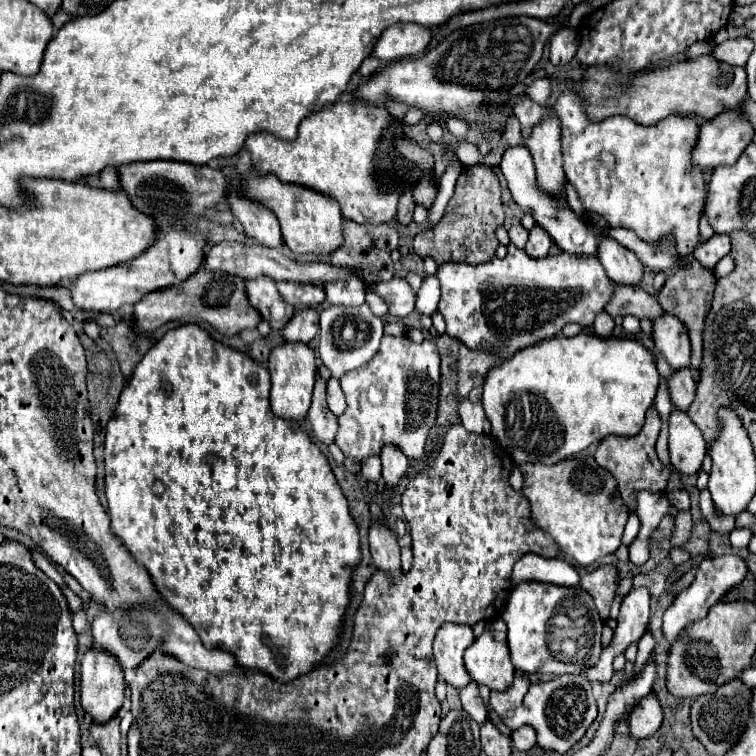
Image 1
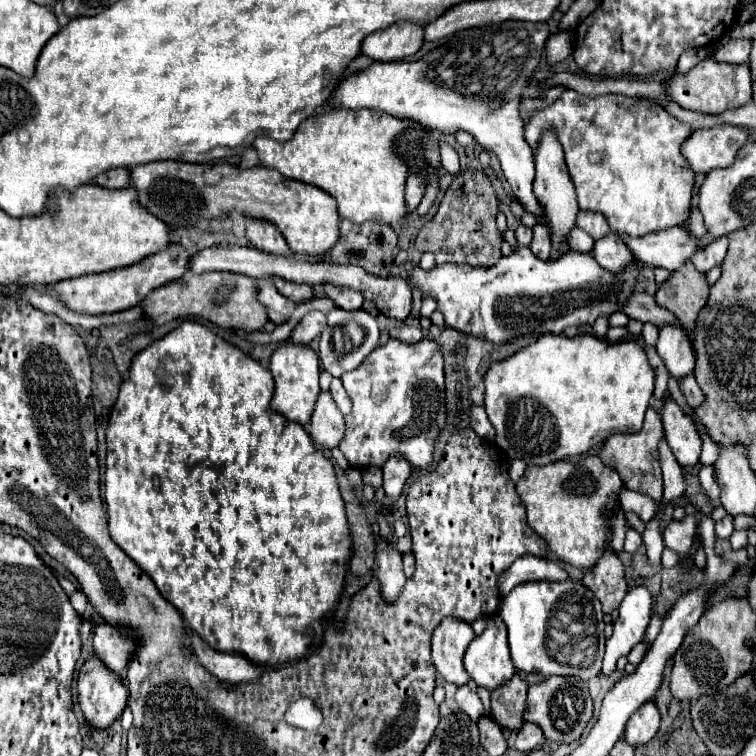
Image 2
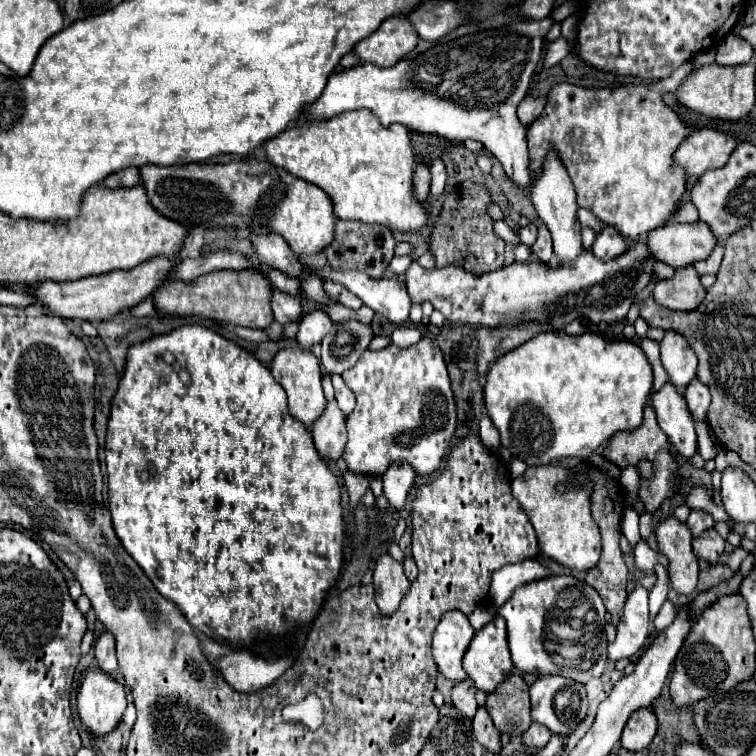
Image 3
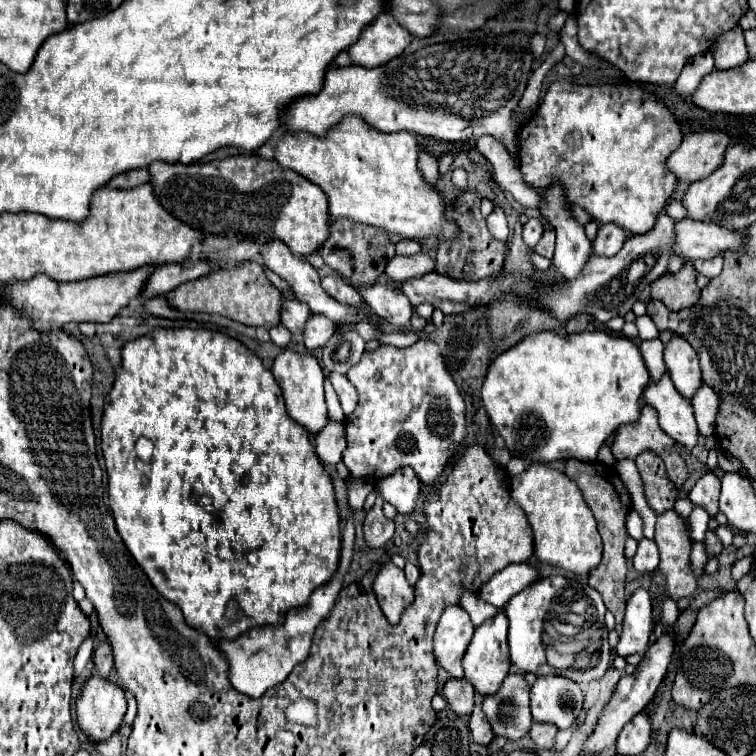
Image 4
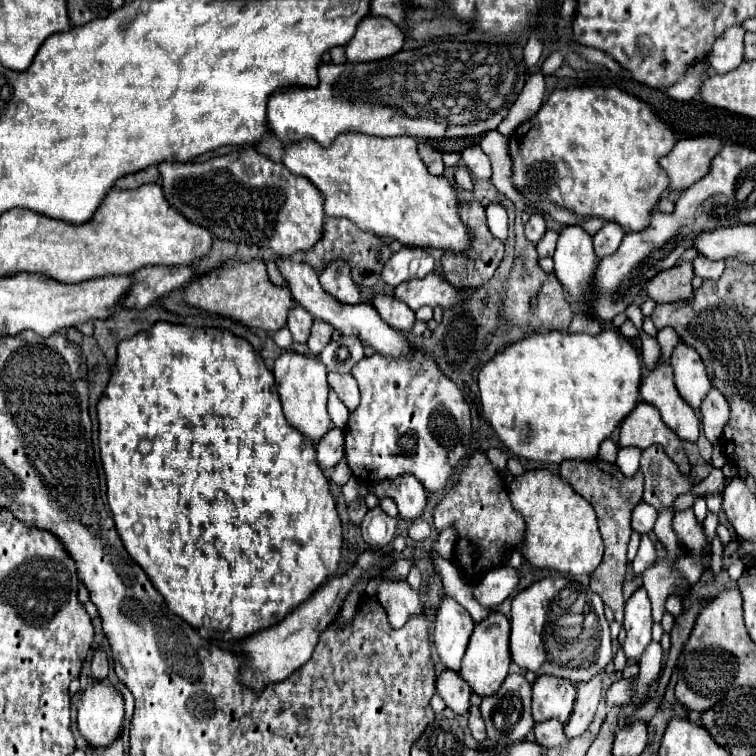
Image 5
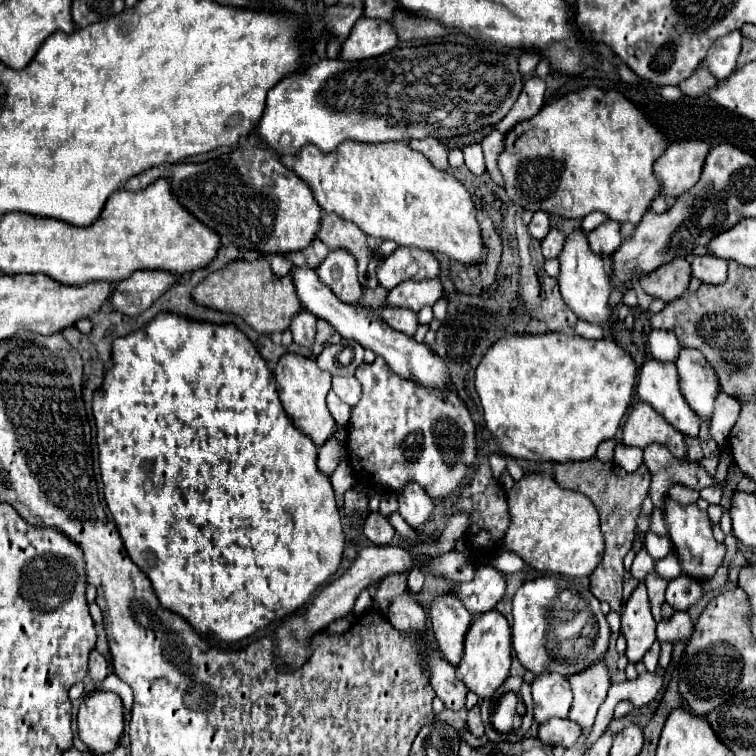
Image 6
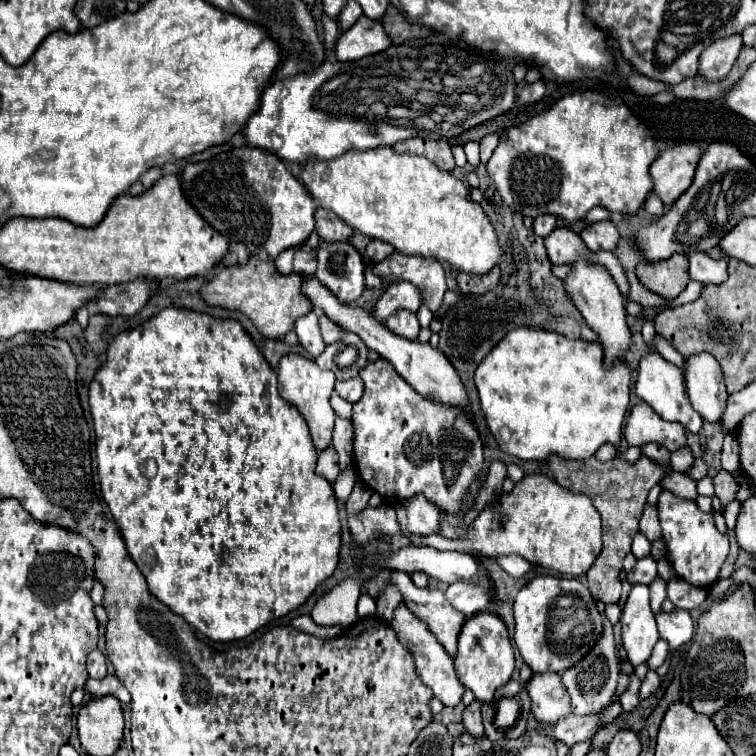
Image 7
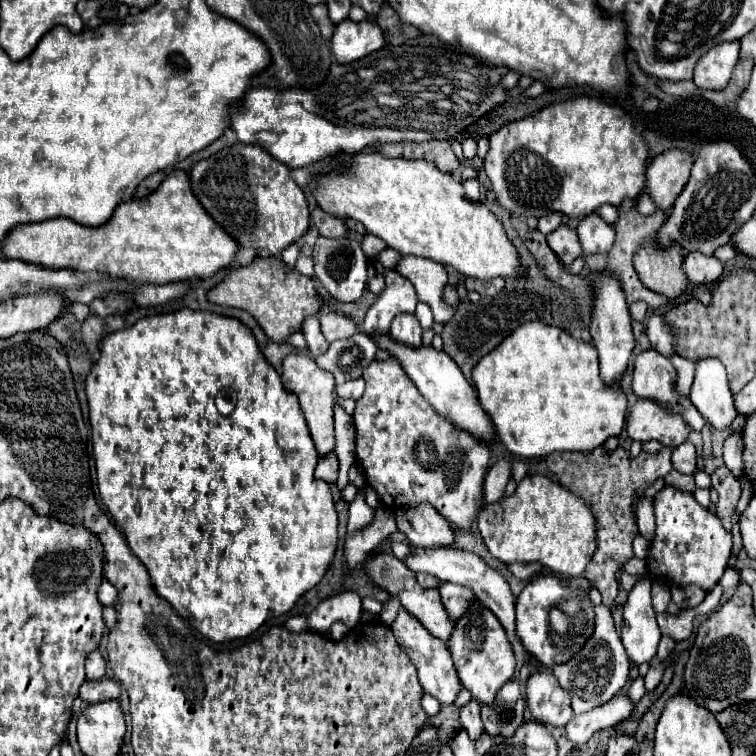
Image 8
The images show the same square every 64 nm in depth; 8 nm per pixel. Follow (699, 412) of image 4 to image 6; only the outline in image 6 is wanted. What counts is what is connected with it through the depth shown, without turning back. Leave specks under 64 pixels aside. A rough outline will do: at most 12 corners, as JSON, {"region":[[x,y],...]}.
{"region":[[718,392],[710,416],[710,436],[726,446],[740,414],[740,402]]}

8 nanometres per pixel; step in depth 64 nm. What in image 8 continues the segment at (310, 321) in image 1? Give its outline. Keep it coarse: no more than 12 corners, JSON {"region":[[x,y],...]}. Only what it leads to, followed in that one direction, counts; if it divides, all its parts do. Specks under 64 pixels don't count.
{"region":[[340,312],[320,316],[328,342],[346,340],[358,324]]}

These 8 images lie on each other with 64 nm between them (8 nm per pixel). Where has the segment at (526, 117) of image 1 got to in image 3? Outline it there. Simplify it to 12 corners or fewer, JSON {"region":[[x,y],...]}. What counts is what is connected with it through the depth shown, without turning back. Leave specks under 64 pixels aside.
{"region":[[662,82],[556,84],[528,126],[578,196],[624,238],[680,208],[688,126]]}

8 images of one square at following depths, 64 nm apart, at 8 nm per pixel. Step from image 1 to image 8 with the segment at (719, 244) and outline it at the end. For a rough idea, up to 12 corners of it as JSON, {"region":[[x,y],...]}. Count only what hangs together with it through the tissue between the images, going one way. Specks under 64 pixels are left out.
{"region":[[688,252],[684,274],[692,284],[712,284],[724,264],[702,252]]}

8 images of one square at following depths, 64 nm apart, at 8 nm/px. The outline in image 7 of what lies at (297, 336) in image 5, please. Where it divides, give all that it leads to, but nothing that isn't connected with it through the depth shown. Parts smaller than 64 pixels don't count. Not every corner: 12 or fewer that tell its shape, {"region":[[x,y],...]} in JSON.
{"region":[[318,316],[298,318],[294,332],[306,350],[324,350]]}

